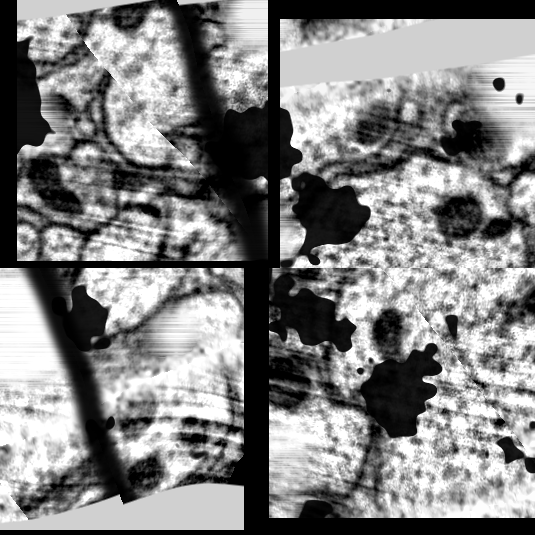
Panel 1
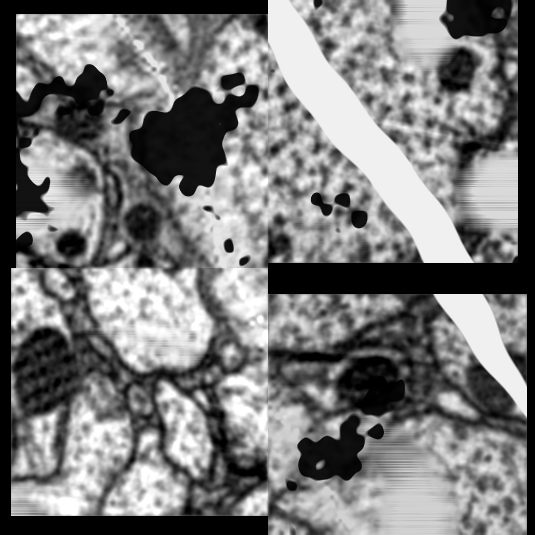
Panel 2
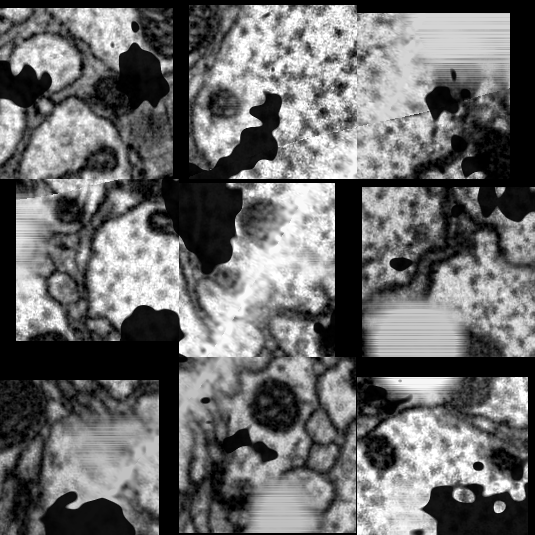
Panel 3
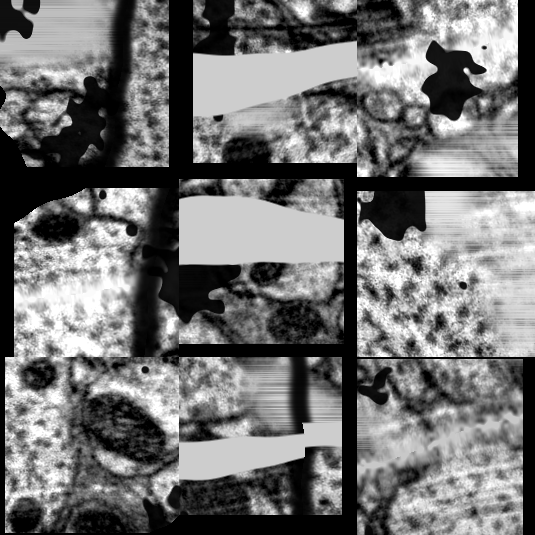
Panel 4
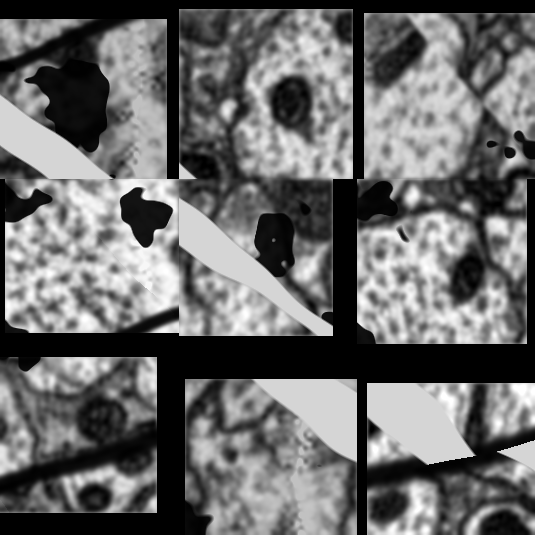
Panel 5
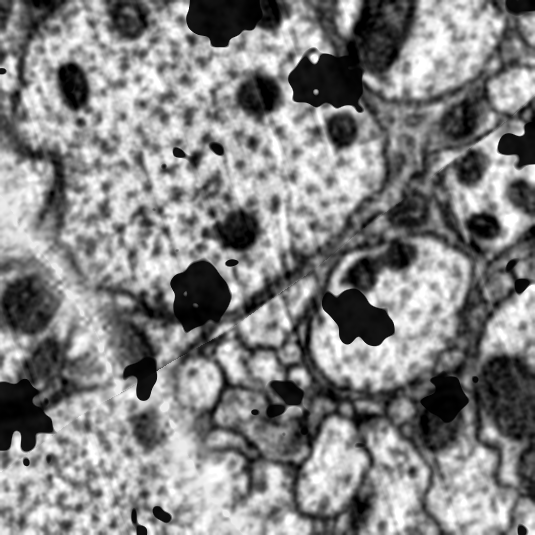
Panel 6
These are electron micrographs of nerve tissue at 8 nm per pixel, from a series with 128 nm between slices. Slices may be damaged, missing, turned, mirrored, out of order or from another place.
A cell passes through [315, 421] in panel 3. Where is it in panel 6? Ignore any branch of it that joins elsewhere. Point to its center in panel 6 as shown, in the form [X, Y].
[246, 411]

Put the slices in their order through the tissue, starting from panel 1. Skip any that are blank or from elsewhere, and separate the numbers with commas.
1, 6, 5, 2, 4, 3

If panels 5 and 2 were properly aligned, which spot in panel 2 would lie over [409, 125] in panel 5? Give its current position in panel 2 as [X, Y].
[142, 307]

